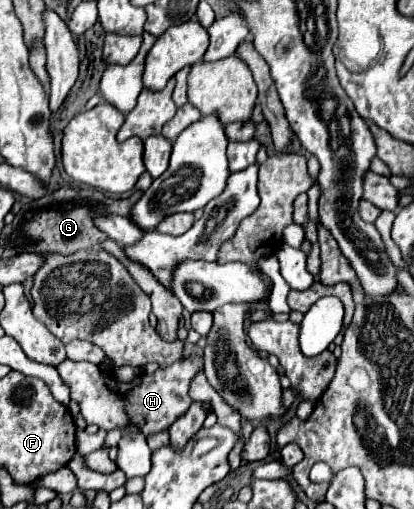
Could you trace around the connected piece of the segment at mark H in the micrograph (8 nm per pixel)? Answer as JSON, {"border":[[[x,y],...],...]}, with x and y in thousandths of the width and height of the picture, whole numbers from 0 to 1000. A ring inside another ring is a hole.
{"border":[[[452,701],[437,709],[413,713],[399,725],[379,725],[365,737],[341,737],[312,752],[273,745],[273,737],[244,729],[225,713],[181,713],[171,705],[152,709],[143,721],[143,741],[152,752],[181,752],[186,760],[171,772],[171,784],[191,792],[196,815],[205,819],[210,831],[239,835],[239,843],[268,847],[278,839],[292,843],[292,855],[307,855],[312,839],[326,835],[350,862],[360,855],[403,847],[432,815],[447,815],[447,807],[461,800],[466,784],[457,780],[457,756],[461,745],[490,729],[490,701]],[[263,752],[283,752],[283,772],[263,764]]]}

